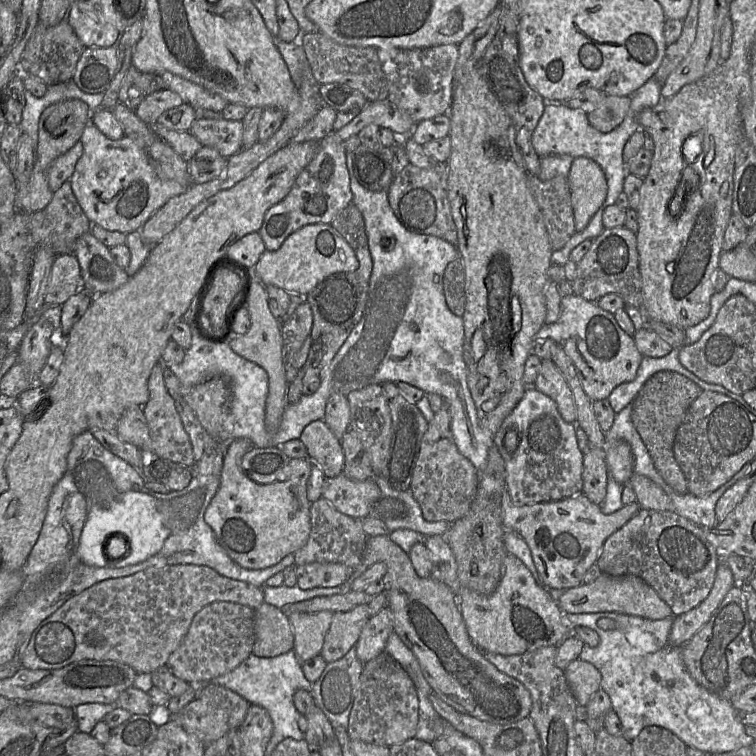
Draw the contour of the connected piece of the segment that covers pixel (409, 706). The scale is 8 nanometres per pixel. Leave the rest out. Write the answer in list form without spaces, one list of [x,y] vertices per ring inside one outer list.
[[[386,651],[366,662],[346,729],[350,740],[389,748],[415,738],[418,721],[419,699],[406,670]]]

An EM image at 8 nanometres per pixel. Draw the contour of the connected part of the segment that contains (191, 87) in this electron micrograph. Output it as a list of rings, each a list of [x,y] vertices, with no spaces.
[[[170,72],[159,74],[168,90],[178,93],[185,103],[190,104],[199,115],[200,110],[222,112],[229,104],[220,95]]]

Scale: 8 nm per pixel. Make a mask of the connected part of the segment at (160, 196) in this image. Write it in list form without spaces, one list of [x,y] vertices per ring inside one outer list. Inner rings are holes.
[[[89,122],[83,131],[81,142],[83,153],[69,182],[92,225],[125,234],[139,231],[171,198],[183,194],[188,189],[178,182],[160,179],[144,150],[127,136],[112,140]]]

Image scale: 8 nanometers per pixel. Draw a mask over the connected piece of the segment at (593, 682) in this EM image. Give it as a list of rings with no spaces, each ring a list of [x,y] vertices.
[[[579,658],[570,662],[563,672],[578,706],[585,708],[600,689],[601,673],[593,664]]]

